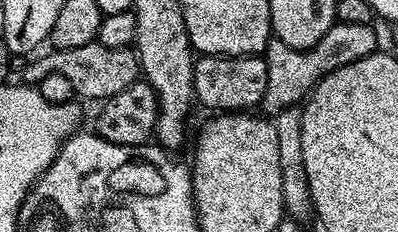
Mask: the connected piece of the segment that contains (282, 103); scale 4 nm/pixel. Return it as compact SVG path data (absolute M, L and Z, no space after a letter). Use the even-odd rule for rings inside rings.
M336 22L317 42L315 49L308 51L289 48L288 44L272 36L264 51L268 83L262 101L263 107L266 106L270 112L291 109L309 95L319 78L375 52L376 36L373 25Z

